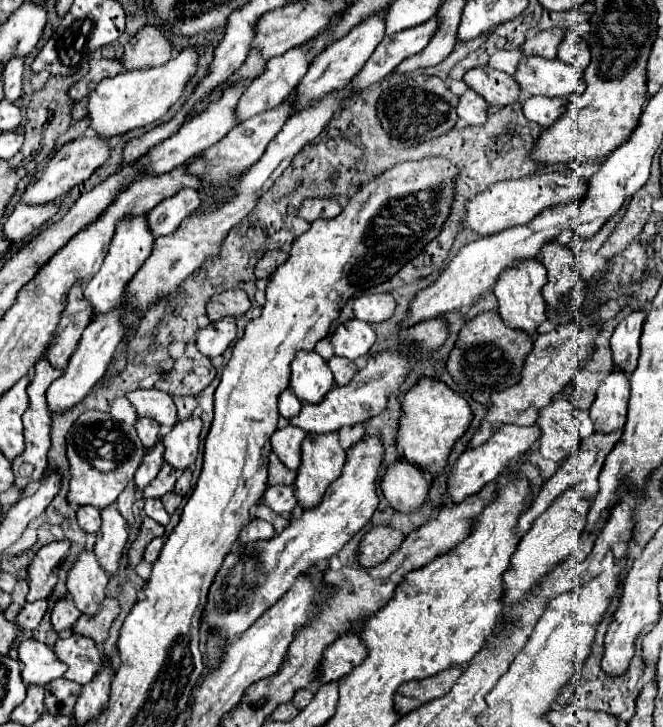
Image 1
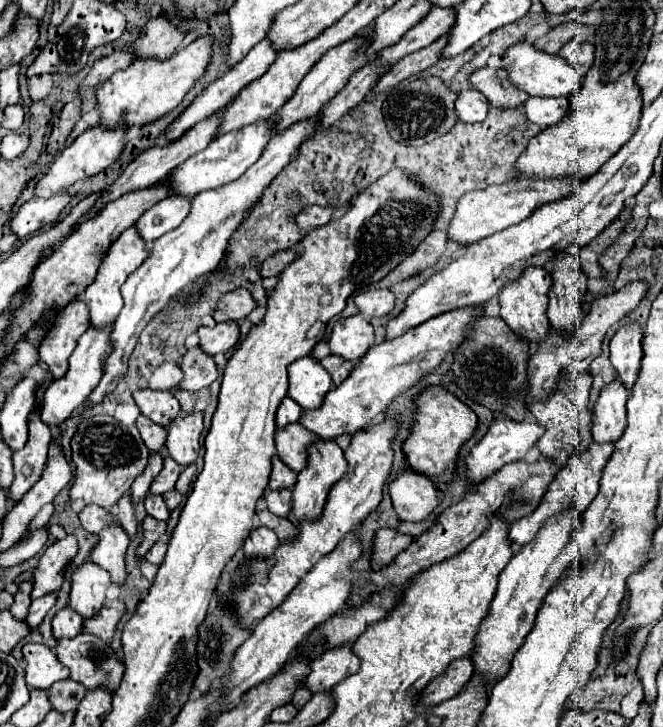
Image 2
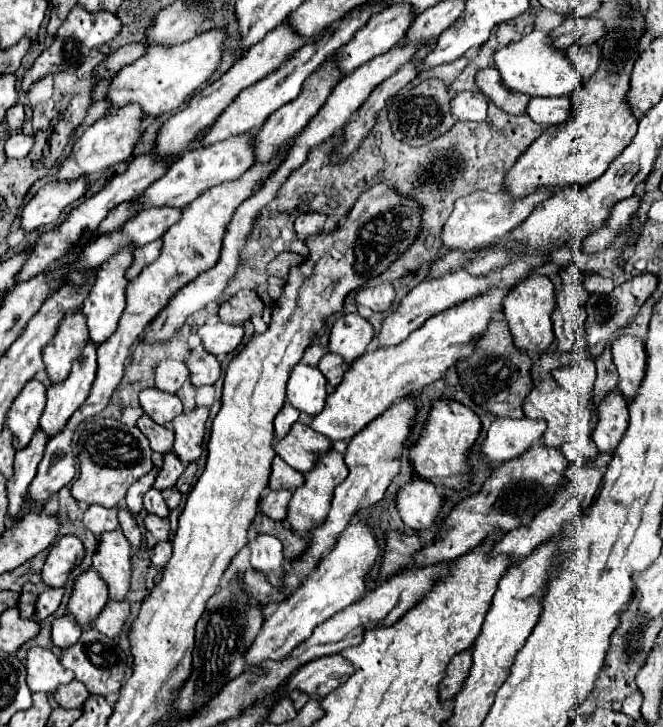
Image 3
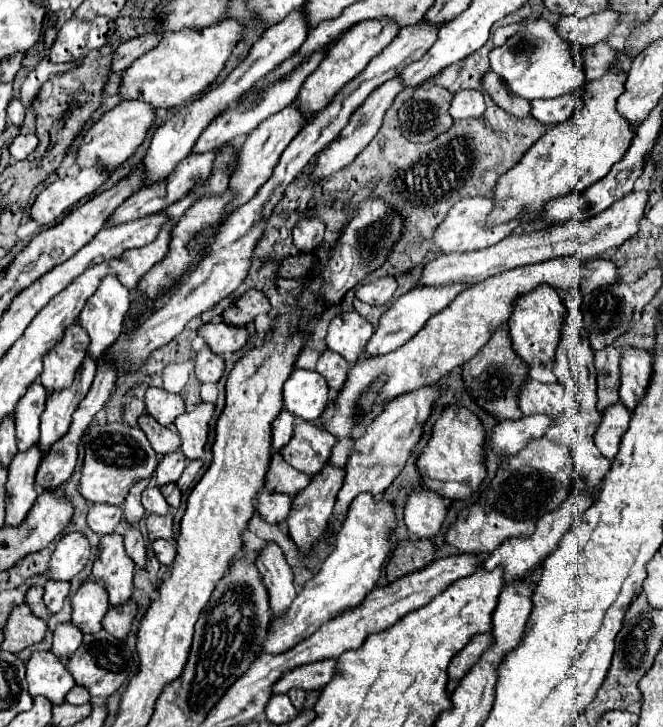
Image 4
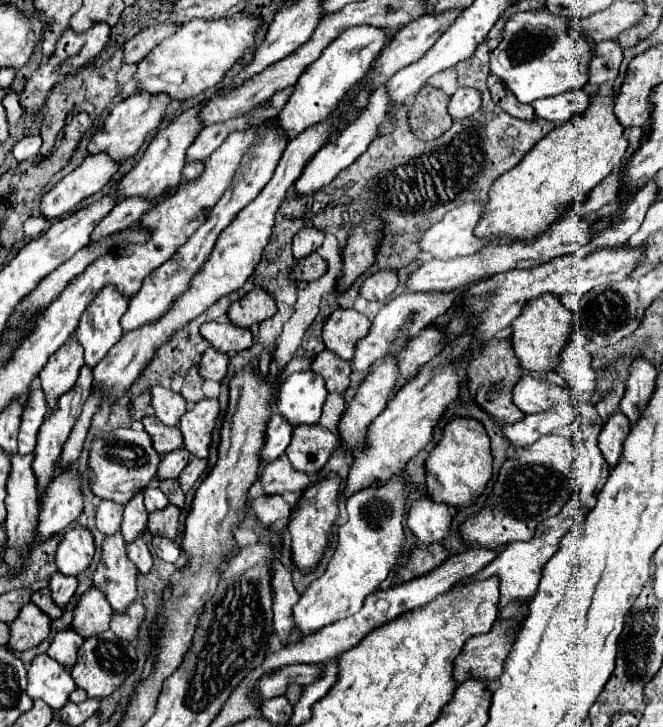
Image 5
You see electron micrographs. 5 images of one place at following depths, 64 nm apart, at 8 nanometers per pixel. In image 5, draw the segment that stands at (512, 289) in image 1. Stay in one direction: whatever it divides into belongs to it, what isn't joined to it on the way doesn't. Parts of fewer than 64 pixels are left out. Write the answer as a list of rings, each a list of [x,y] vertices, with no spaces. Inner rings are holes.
[[[540,296],[524,304],[520,316],[512,322],[512,346],[524,370],[550,372],[558,364],[558,356],[572,336],[572,314],[560,304],[556,296]]]

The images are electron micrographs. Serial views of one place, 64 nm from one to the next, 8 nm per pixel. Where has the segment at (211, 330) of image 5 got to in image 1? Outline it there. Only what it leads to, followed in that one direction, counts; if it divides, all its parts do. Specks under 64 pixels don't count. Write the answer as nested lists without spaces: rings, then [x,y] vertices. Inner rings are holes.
[[[224,318],[218,322],[210,322],[206,328],[196,332],[196,348],[208,356],[220,356],[224,350],[236,340],[236,322],[234,318]]]

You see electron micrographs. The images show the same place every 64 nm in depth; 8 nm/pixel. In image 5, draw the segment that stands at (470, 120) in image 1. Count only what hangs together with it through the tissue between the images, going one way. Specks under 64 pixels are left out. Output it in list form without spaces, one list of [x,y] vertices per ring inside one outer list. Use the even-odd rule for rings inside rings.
[[[458,88],[452,98],[448,112],[454,120],[464,120],[472,114],[476,114],[482,108],[482,96],[474,88]]]

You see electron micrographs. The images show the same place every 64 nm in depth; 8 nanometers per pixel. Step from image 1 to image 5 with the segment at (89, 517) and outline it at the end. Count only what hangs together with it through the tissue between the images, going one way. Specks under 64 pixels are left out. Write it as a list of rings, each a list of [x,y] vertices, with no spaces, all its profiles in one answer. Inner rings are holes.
[[[102,500],[98,506],[96,506],[96,528],[110,536],[110,534],[116,534],[120,530],[120,524],[122,524],[122,506],[116,504],[116,502],[110,502],[110,500]]]

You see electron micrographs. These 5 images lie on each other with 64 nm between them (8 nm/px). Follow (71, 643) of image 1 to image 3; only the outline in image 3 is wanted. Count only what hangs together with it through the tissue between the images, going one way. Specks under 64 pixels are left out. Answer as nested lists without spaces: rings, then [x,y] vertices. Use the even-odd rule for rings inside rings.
[[[96,630],[82,632],[80,640],[76,644],[72,644],[72,648],[60,650],[60,662],[64,668],[74,672],[74,678],[78,682],[82,682],[90,694],[102,694],[102,696],[110,696],[110,694],[118,692],[120,686],[124,684],[124,680],[128,676],[128,668],[130,668],[128,656],[118,648],[118,644]]]

